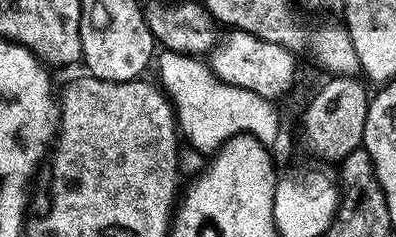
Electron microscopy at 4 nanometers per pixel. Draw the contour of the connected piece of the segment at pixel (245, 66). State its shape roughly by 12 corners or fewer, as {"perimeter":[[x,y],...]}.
{"perimeter":[[239,29],[208,54],[215,76],[277,99],[294,79],[280,43]]}

